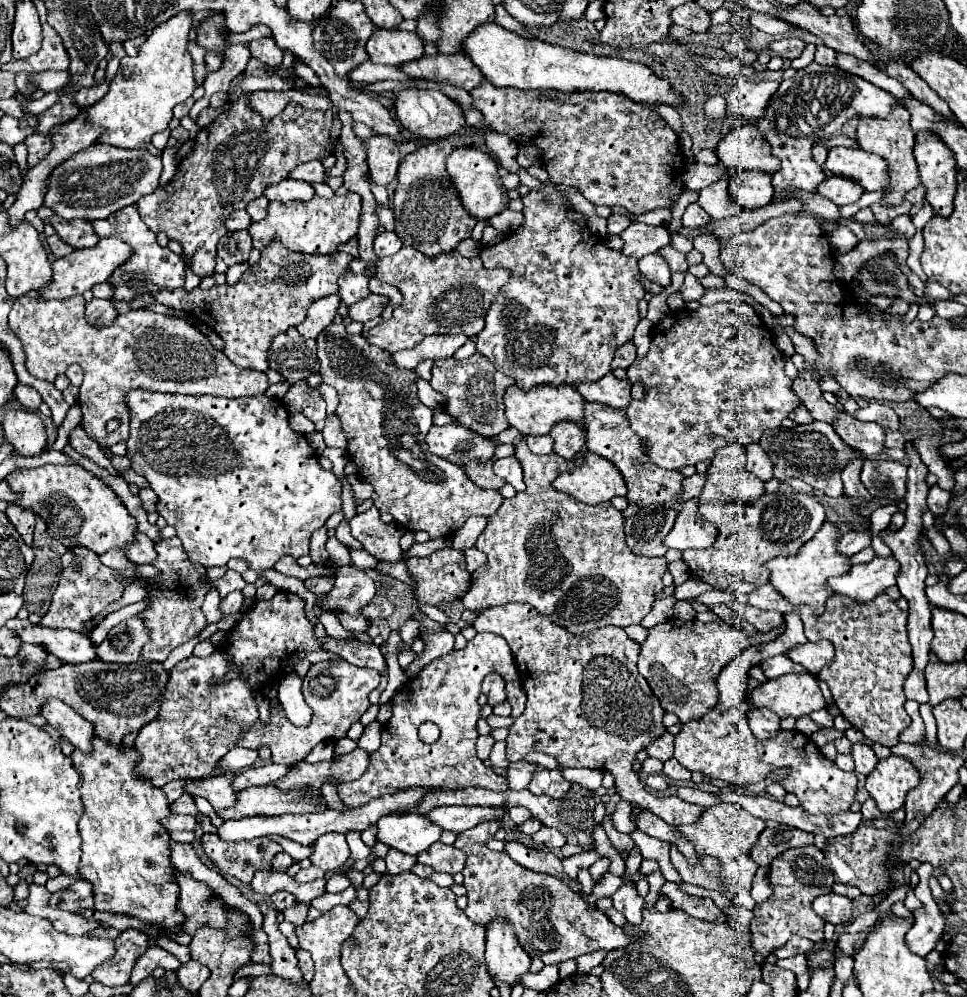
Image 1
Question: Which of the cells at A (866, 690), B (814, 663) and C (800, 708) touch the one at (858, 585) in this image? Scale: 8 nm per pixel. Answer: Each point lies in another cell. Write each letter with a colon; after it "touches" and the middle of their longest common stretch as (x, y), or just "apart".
A: touches (857, 600)
B: apart
C: apart

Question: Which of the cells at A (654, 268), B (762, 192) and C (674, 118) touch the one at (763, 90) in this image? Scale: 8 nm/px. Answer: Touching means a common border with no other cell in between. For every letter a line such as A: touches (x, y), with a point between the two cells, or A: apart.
A: apart
B: apart
C: apart

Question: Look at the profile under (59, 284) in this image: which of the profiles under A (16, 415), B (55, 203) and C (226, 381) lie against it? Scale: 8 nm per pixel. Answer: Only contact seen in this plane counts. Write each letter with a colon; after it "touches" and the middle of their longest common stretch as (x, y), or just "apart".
A: apart
B: apart
C: touches (58, 299)

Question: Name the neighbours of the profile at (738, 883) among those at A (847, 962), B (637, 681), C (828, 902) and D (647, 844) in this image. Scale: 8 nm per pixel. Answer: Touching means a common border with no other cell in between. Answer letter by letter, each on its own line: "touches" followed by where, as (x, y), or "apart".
A: apart
B: touches (694, 822)
C: apart
D: touches (672, 864)

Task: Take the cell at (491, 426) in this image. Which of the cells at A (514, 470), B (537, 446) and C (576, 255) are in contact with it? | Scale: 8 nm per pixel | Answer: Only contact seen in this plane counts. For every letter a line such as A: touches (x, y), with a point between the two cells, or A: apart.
A: apart
B: apart
C: touches (496, 367)

